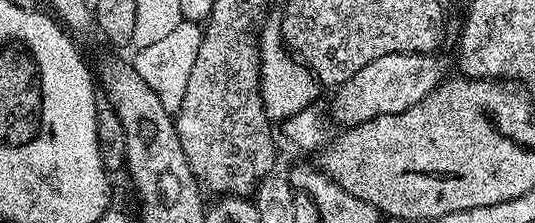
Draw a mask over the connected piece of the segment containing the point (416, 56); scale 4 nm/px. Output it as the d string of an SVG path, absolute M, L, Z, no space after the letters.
M409 51L376 57L372 65L360 69L356 77L352 77L333 92L335 111L346 125L353 125L412 109L412 105L424 101L424 97L433 93L447 78L446 63L440 56L438 53Z

